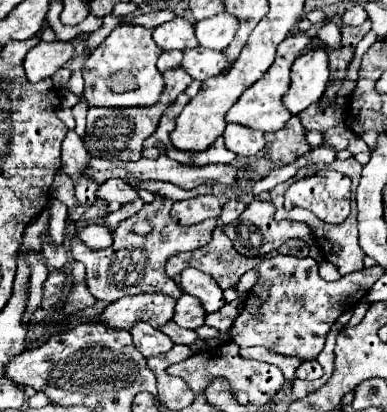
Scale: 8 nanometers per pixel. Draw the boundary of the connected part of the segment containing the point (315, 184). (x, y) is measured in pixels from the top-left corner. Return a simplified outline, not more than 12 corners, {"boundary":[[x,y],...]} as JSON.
{"boundary":[[319,170],[293,182],[285,208],[327,224],[351,211],[351,179]]}

